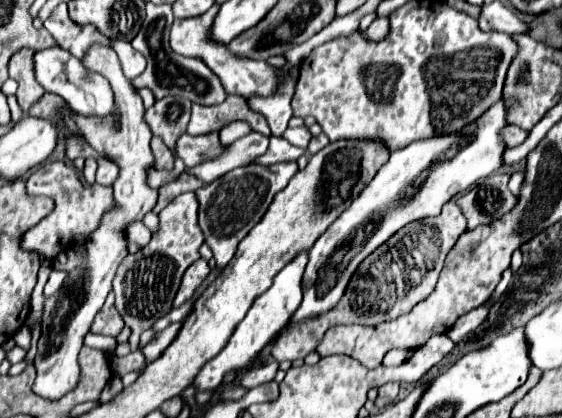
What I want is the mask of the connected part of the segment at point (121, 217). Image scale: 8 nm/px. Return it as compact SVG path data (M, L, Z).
M92 45L92 49L84 55L82 59L84 67L90 69L90 71L96 71L100 75L104 75L106 79L110 79L110 87L116 95L116 105L118 105L118 111L120 111L120 129L112 129L108 125L102 125L102 123L96 123L92 119L82 119L80 115L72 113L74 115L74 121L76 125L82 129L82 133L86 135L88 139L88 145L102 157L106 157L108 161L116 163L120 167L120 175L118 179L112 183L112 189L114 189L114 207L104 213L104 217L100 219L100 225L94 229L94 233L86 239L84 243L84 249L86 253L80 255L80 253L62 253L60 257L54 257L52 265L60 271L66 271L66 279L64 279L64 285L62 285L62 291L58 289L52 297L46 297L44 299L44 311L42 311L42 335L38 339L38 353L34 357L34 367L36 367L36 381L32 385L32 391L38 395L38 397L44 397L48 401L56 401L60 397L64 397L68 391L72 391L78 381L80 381L80 365L78 365L78 353L84 345L84 337L86 333L90 331L90 325L96 317L96 313L100 311L100 307L104 305L108 293L112 291L112 279L114 279L114 273L120 265L120 261L128 255L128 243L126 243L126 231L128 231L128 225L132 221L142 221L142 217L152 211L158 198L158 189L150 189L146 179L148 179L148 169L154 167L154 155L152 155L152 149L150 142L152 139L152 131L148 127L148 123L144 121L144 105L142 105L142 99L140 95L136 93L136 89L132 87L130 79L124 77L122 73L122 67L120 67L120 61L116 57L116 53L112 49L106 49L104 45Z

